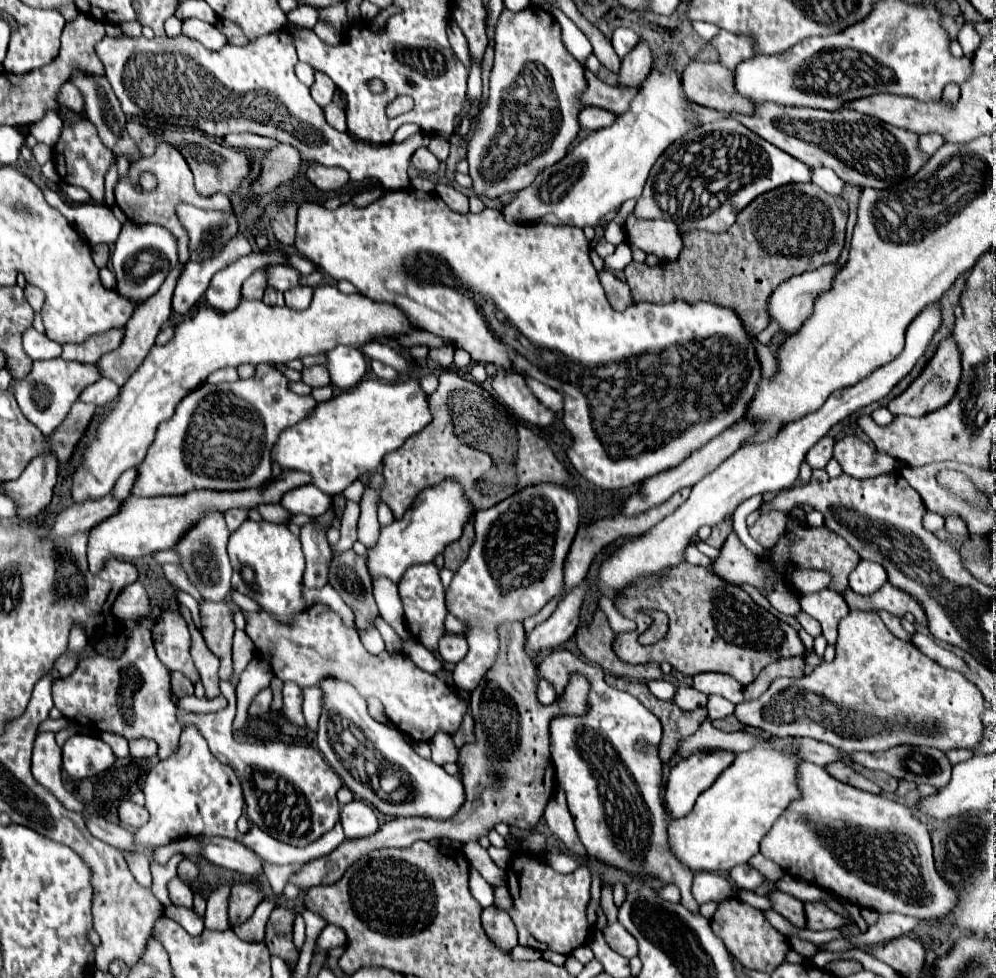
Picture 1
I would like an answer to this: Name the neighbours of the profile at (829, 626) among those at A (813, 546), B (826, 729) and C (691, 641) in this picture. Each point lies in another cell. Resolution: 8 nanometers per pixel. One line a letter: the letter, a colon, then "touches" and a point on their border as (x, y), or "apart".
A: touches (834, 591)
B: touches (837, 628)
C: apart

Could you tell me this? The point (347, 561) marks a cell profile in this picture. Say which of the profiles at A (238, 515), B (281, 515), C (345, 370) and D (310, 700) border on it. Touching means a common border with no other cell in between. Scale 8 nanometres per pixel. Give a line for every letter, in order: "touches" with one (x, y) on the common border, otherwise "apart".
A: apart
B: apart
C: apart
D: apart

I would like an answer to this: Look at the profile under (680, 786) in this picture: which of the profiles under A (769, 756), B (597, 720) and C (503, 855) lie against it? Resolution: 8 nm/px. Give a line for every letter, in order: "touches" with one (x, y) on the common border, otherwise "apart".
A: touches (702, 792)
B: touches (664, 805)
C: apart

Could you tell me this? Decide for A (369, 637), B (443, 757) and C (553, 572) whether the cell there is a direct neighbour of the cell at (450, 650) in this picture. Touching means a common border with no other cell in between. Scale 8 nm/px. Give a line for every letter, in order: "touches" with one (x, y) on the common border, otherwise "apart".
A: apart
B: apart
C: touches (467, 649)

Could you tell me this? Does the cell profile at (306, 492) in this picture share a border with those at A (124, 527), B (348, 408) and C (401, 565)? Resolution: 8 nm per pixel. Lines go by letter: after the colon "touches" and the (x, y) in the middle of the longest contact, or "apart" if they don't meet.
A: touches (293, 488)
B: touches (322, 490)
C: apart

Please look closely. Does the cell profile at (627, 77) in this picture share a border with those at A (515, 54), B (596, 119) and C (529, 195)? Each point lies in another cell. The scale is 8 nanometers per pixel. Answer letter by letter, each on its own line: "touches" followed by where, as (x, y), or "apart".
A: apart
B: apart
C: touches (648, 73)

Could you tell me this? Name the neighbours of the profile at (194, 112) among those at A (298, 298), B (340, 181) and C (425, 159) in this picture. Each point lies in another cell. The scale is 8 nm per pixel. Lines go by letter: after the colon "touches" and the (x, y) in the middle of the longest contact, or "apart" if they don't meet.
A: apart
B: touches (333, 165)
C: touches (412, 155)

